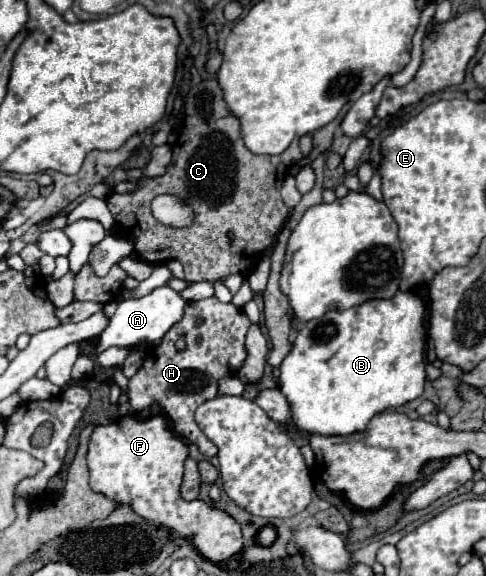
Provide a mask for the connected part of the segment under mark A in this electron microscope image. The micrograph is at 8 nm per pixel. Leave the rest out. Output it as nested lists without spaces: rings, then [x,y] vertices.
[[[160,286],[152,294],[140,298],[140,300],[120,302],[114,316],[110,318],[108,328],[100,334],[98,344],[94,346],[92,358],[96,358],[98,354],[102,354],[104,350],[108,350],[112,346],[136,346],[142,342],[150,342],[150,344],[160,342],[162,336],[182,318],[184,306],[186,306],[186,302],[178,296],[178,292],[174,292],[168,286]]]

